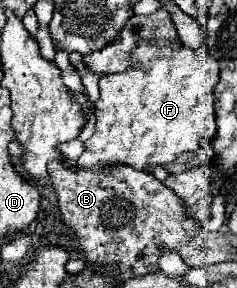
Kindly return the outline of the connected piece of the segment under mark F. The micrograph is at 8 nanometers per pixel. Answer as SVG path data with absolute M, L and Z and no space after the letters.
M145 39L131 49L131 57L139 63L137 67L99 79L95 133L85 141L85 151L77 159L79 167L97 171L123 163L145 171L151 165L171 163L177 155L195 151L203 141L215 137L213 101L219 63L211 59L205 45L199 49L185 45L173 49L163 39Z

